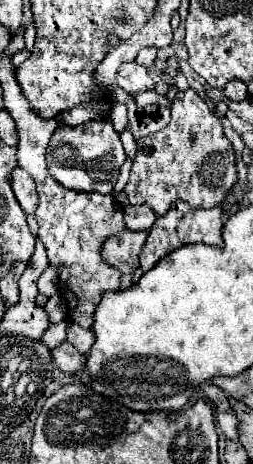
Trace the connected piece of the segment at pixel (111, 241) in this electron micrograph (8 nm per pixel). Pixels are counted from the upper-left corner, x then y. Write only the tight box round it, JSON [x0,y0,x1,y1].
[101,229,147,273]

